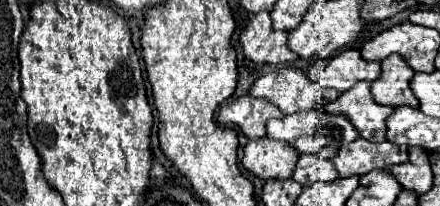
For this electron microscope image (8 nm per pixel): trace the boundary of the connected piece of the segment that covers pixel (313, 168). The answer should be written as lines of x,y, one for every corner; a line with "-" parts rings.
302,153
296,163
294,175
292,175
292,179
302,183
304,187
312,185
312,183
320,183
320,181
334,181
336,177
338,177
338,173
336,173
336,167
332,165
332,161
322,159
314,153

